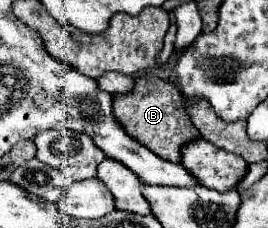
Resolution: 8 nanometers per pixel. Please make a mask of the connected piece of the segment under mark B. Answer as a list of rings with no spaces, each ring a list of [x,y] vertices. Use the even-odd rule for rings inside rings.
[[[154,74],[138,76],[134,92],[114,96],[114,114],[134,140],[170,162],[180,162],[182,146],[200,138],[200,132],[192,126],[190,118],[186,118],[182,94],[178,92],[178,88],[156,78]]]

